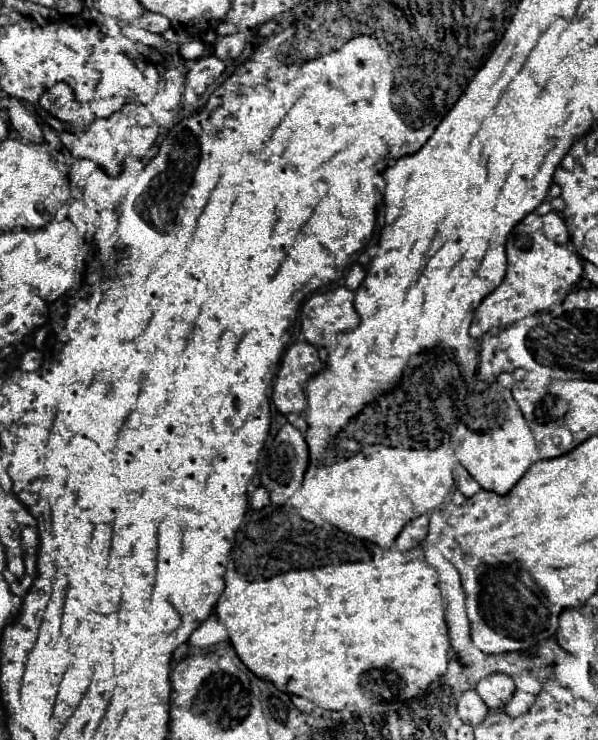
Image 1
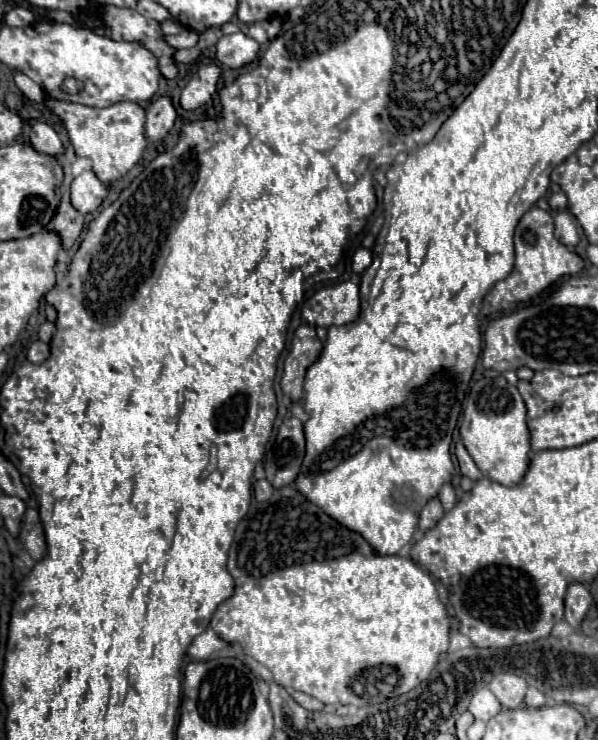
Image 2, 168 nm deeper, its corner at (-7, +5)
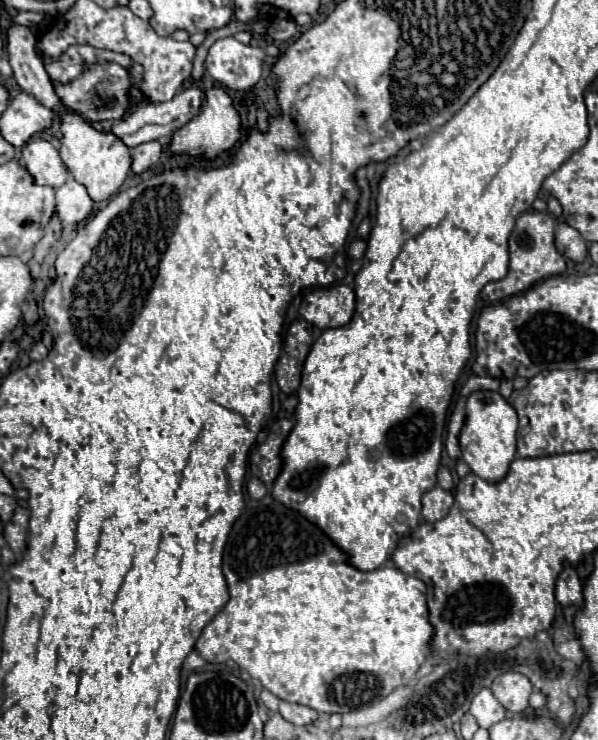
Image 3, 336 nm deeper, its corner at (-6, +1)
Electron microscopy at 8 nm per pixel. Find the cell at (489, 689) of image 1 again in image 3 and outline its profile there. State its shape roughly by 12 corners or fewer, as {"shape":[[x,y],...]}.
{"shape":[[518,672],[500,674],[492,694],[512,714],[528,708],[534,688]]}

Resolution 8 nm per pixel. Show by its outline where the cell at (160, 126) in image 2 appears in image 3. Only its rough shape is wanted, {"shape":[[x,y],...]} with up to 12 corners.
{"shape":[[158,140],[132,148],[132,172],[144,172],[158,162]]}

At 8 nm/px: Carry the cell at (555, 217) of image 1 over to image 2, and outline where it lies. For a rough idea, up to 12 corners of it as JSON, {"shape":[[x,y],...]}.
{"shape":[[569,212],[555,214],[555,238],[577,246],[577,222]]}

